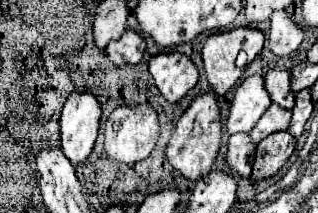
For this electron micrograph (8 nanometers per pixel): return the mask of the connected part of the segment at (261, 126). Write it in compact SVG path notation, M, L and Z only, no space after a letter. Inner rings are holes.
M272 103L266 113L260 117L260 121L254 125L254 129L248 133L252 143L260 143L264 137L276 133L276 131L284 131L288 129L288 123L290 123L290 111L288 109L282 109L280 105Z

